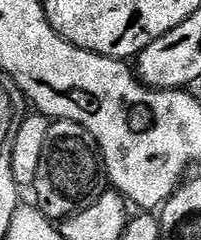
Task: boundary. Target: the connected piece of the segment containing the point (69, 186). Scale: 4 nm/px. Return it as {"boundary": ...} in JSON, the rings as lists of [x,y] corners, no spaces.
{"boundary":[[[54,120],[49,126],[43,149],[41,170],[37,172],[36,204],[50,219],[64,219],[82,213],[107,192],[105,158],[97,146],[95,135],[74,121]]]}

